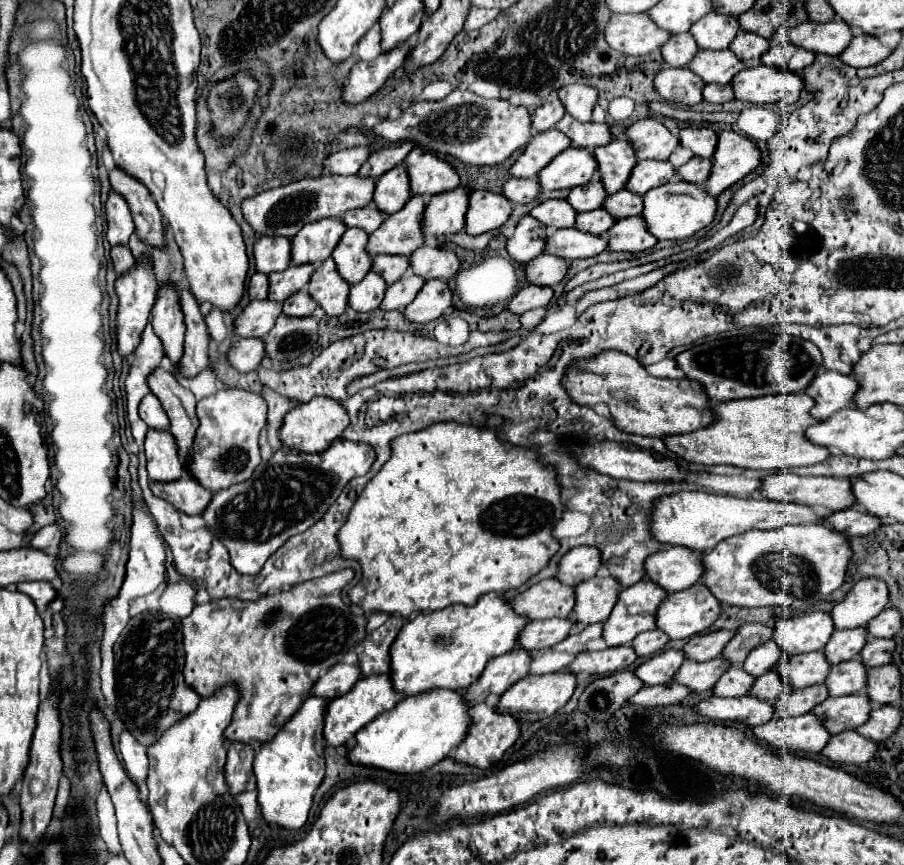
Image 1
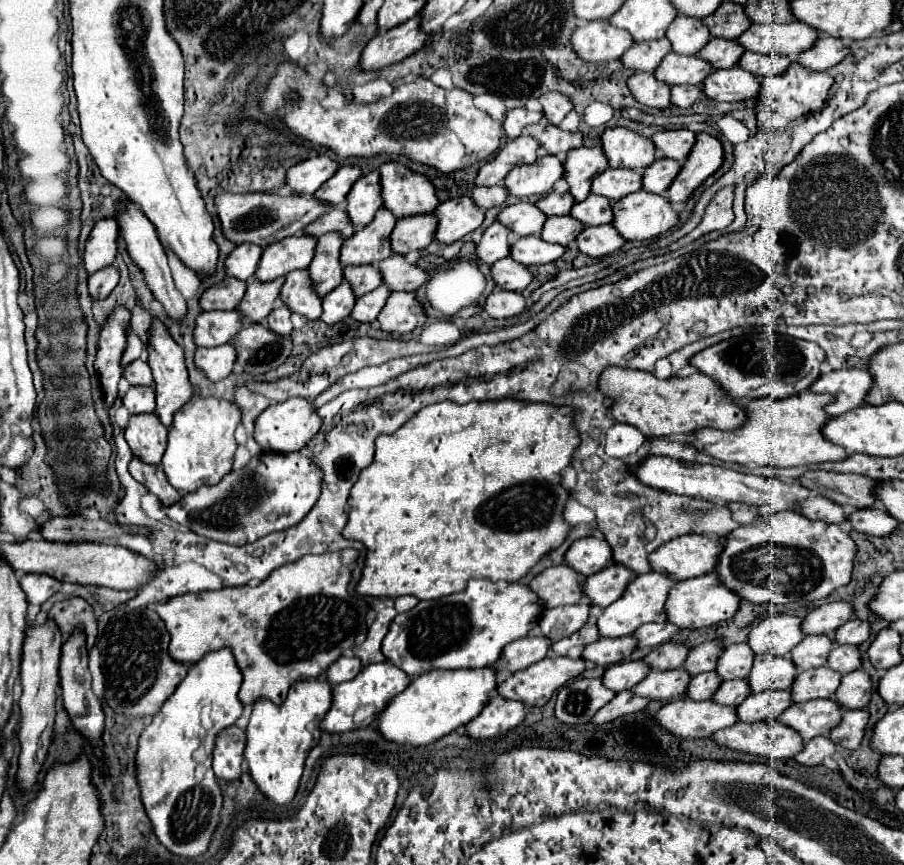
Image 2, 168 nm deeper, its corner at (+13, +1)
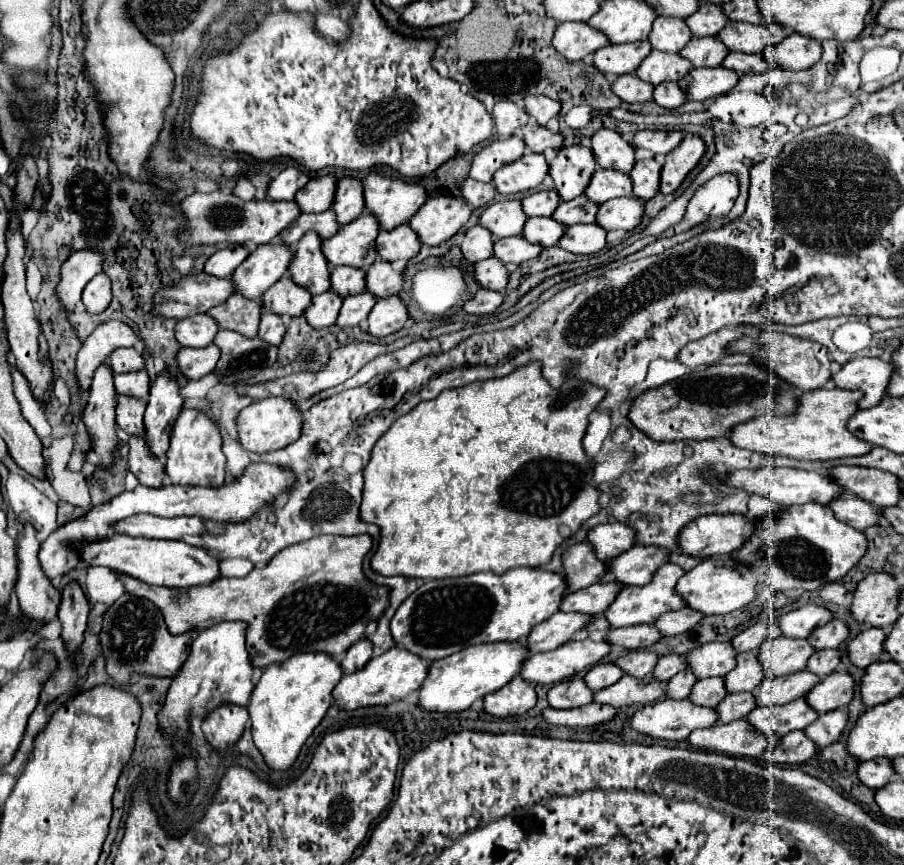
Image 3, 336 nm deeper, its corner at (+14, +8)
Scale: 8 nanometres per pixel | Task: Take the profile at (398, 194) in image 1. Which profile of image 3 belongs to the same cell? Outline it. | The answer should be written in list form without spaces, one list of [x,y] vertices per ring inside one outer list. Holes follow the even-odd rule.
[[[341,178],[337,182],[333,210],[337,212],[337,220],[343,226],[365,212],[361,180],[357,180],[357,178]]]

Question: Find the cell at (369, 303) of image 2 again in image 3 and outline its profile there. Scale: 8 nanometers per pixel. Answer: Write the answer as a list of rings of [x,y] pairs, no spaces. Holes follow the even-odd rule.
[[[361,292],[361,296],[347,296],[337,318],[337,326],[363,326],[371,308],[375,306],[377,296],[371,292]]]

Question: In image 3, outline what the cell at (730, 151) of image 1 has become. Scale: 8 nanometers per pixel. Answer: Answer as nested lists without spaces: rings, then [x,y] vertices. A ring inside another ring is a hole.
[[[685,134],[683,142],[667,154],[661,170],[661,194],[675,192],[685,176],[699,164],[705,154],[705,142],[697,134]]]

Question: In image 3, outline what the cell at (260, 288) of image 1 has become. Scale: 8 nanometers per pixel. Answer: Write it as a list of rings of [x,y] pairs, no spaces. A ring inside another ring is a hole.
[[[209,274],[185,276],[177,286],[161,290],[155,296],[155,314],[183,320],[197,312],[207,312],[209,308],[223,304],[235,286],[231,278],[217,278]]]

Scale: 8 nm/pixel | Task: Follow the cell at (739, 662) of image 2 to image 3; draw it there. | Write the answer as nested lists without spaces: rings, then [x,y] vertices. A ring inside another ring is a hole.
[[[709,642],[689,652],[687,660],[697,678],[725,676],[737,666],[737,650],[731,642]]]

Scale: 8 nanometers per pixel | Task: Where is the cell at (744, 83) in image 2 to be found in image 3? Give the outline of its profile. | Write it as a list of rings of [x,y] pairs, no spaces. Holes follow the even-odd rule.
[[[725,66],[693,68],[679,80],[679,86],[685,90],[687,100],[707,100],[727,94],[737,84],[737,80],[739,74]]]

